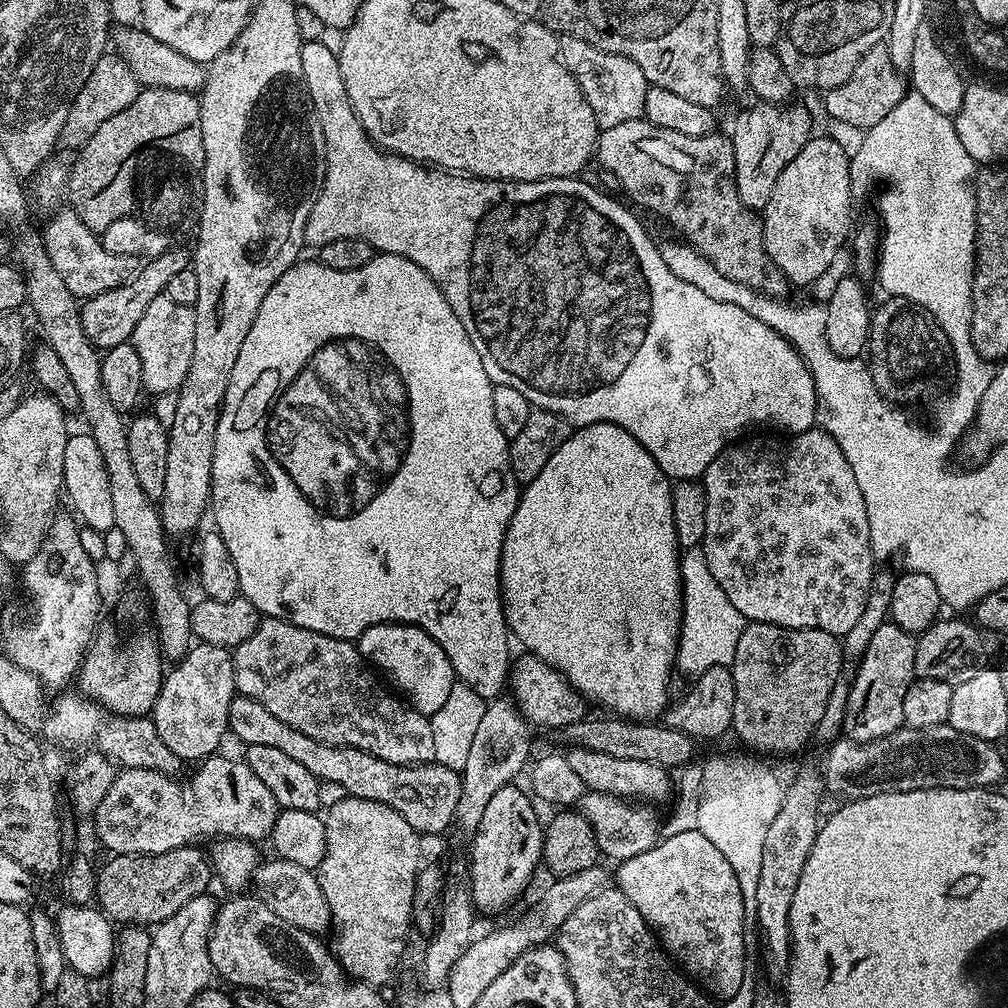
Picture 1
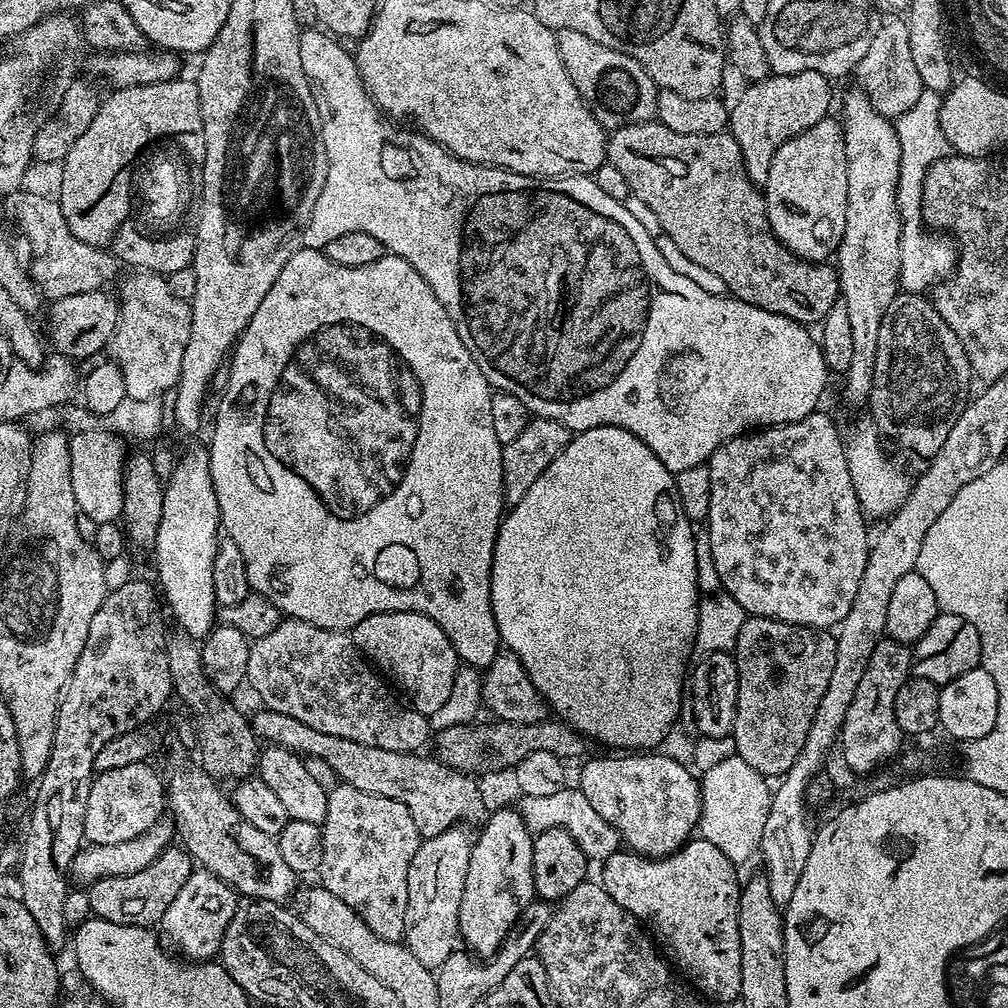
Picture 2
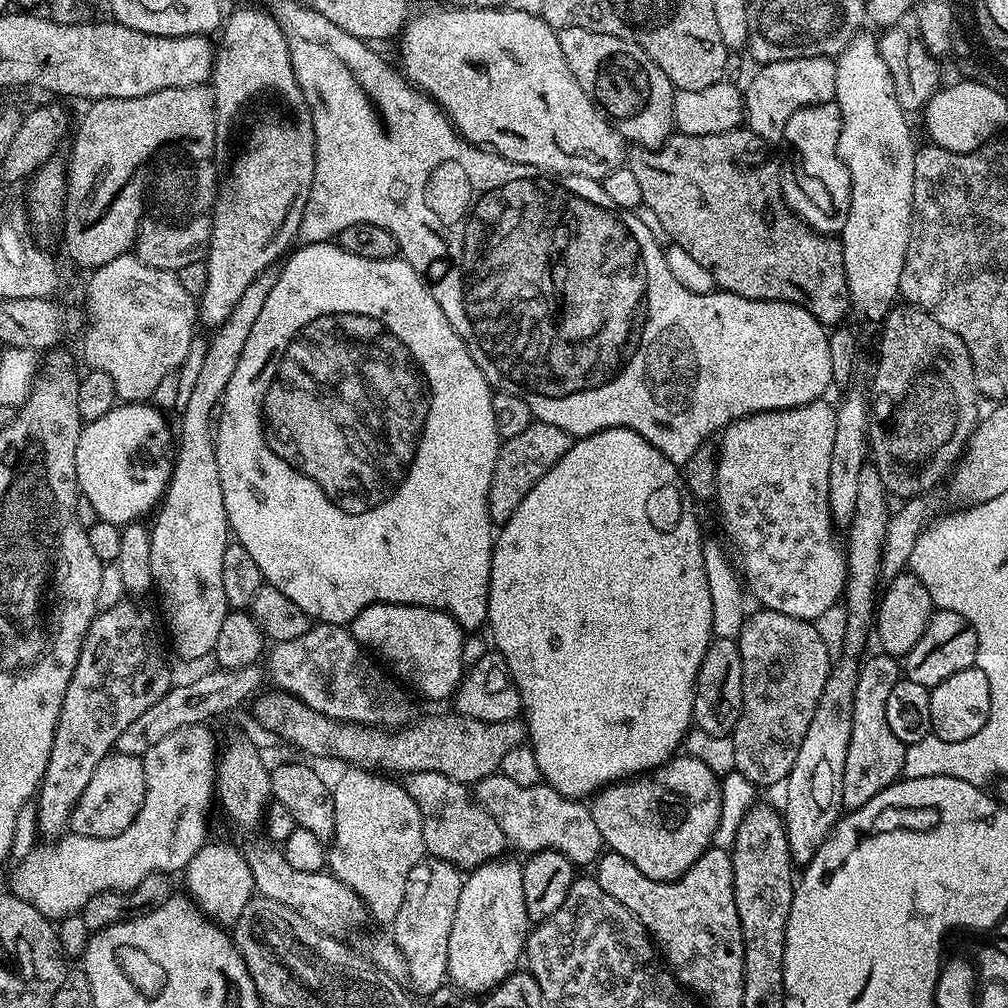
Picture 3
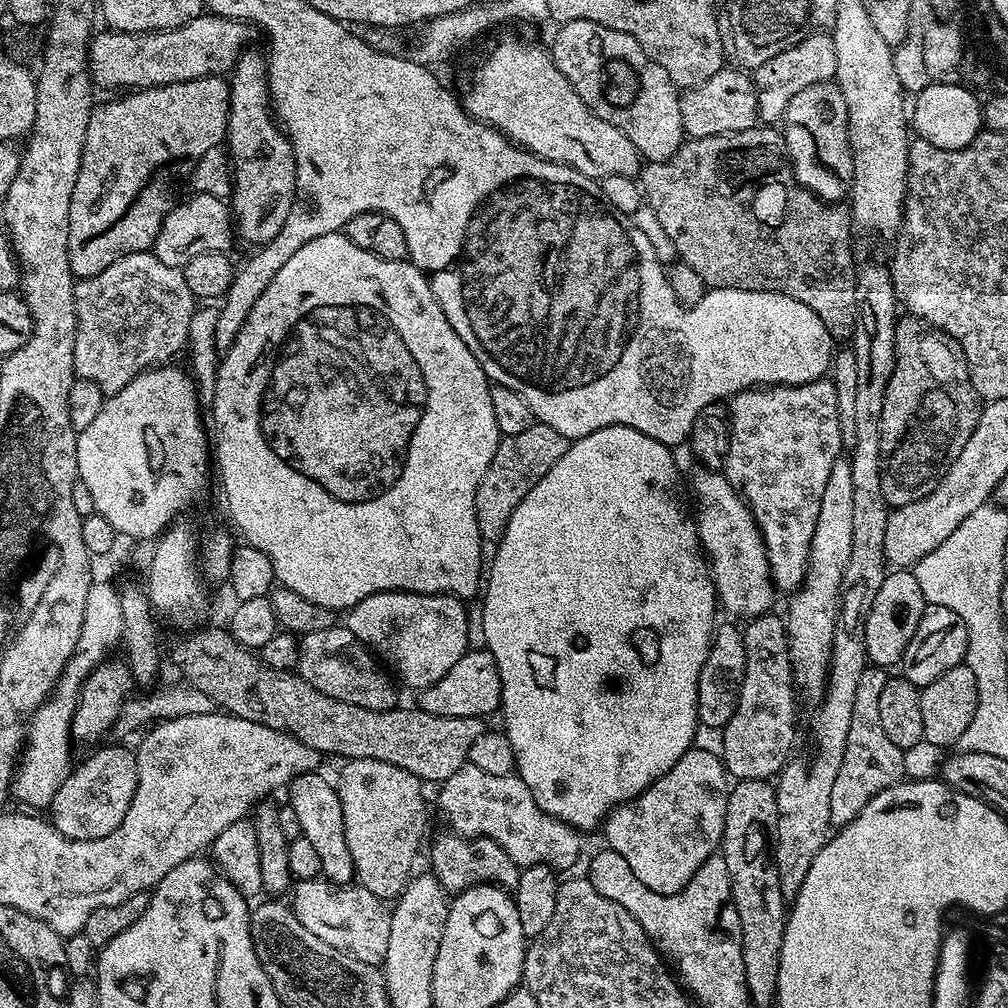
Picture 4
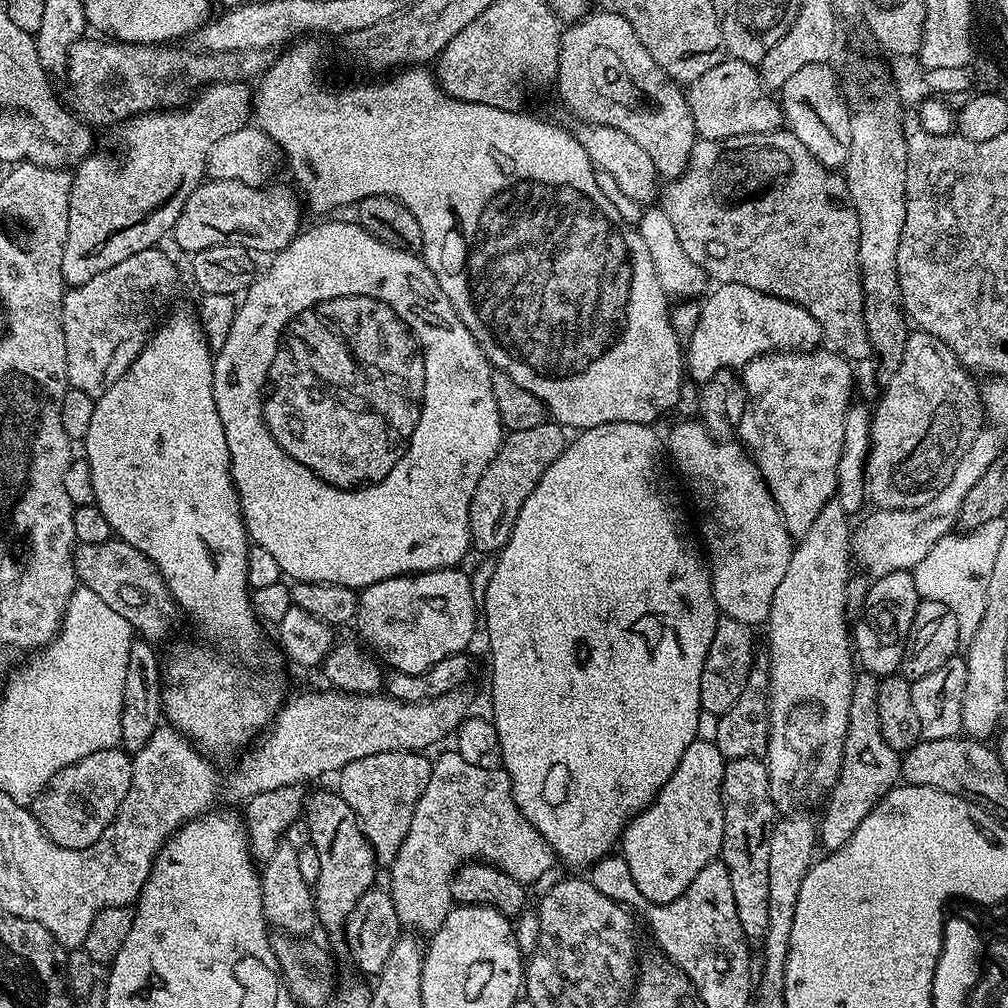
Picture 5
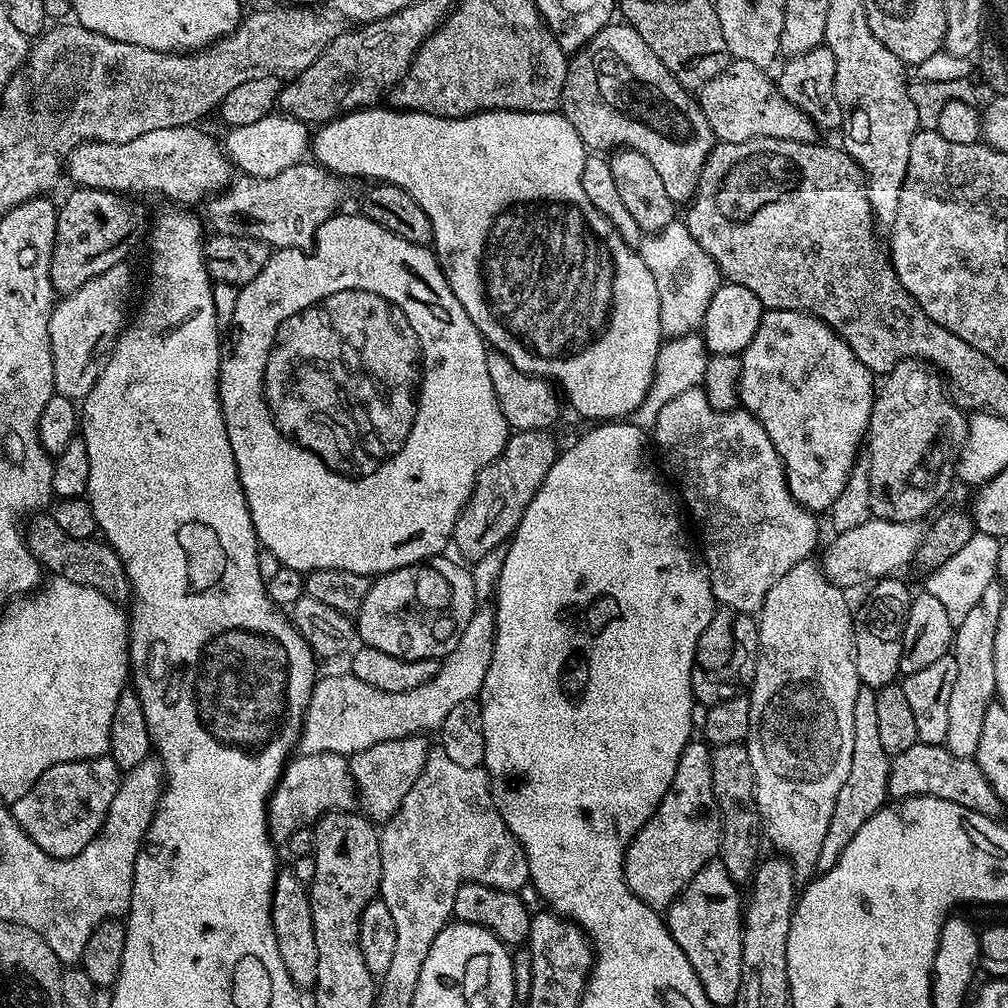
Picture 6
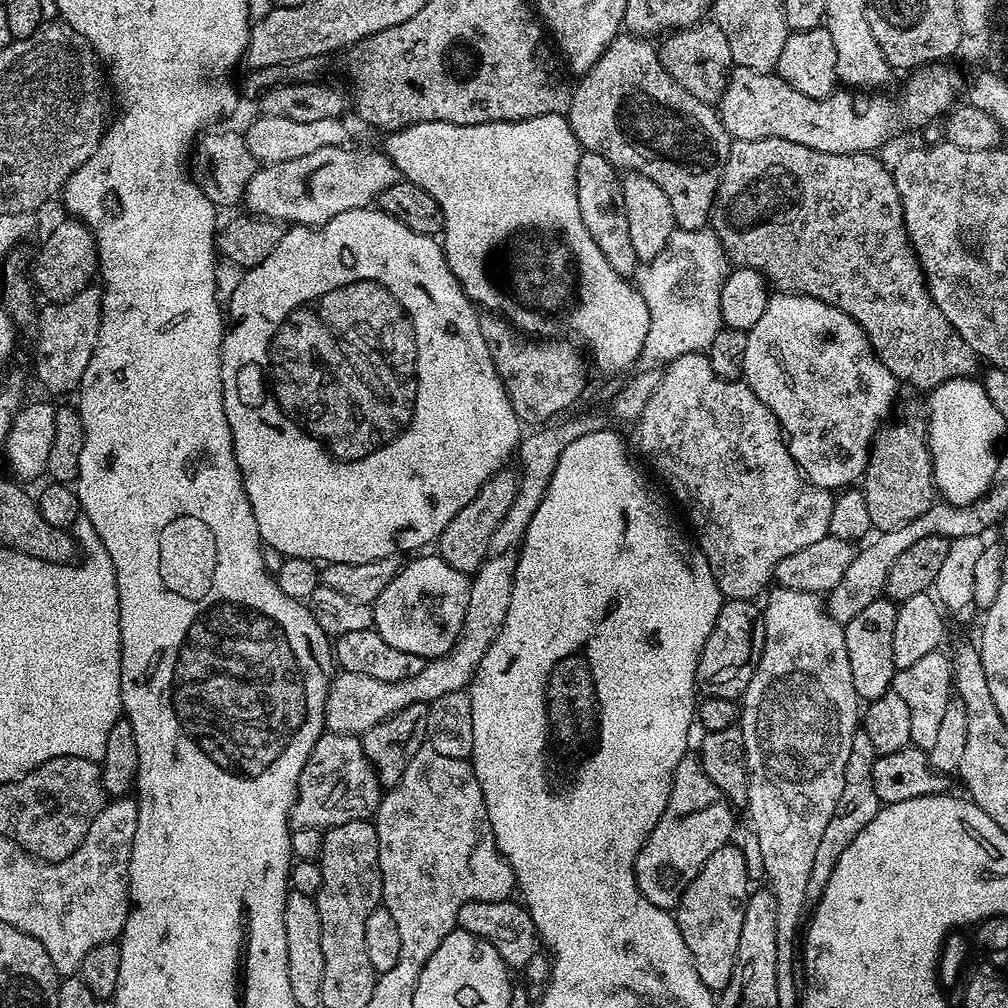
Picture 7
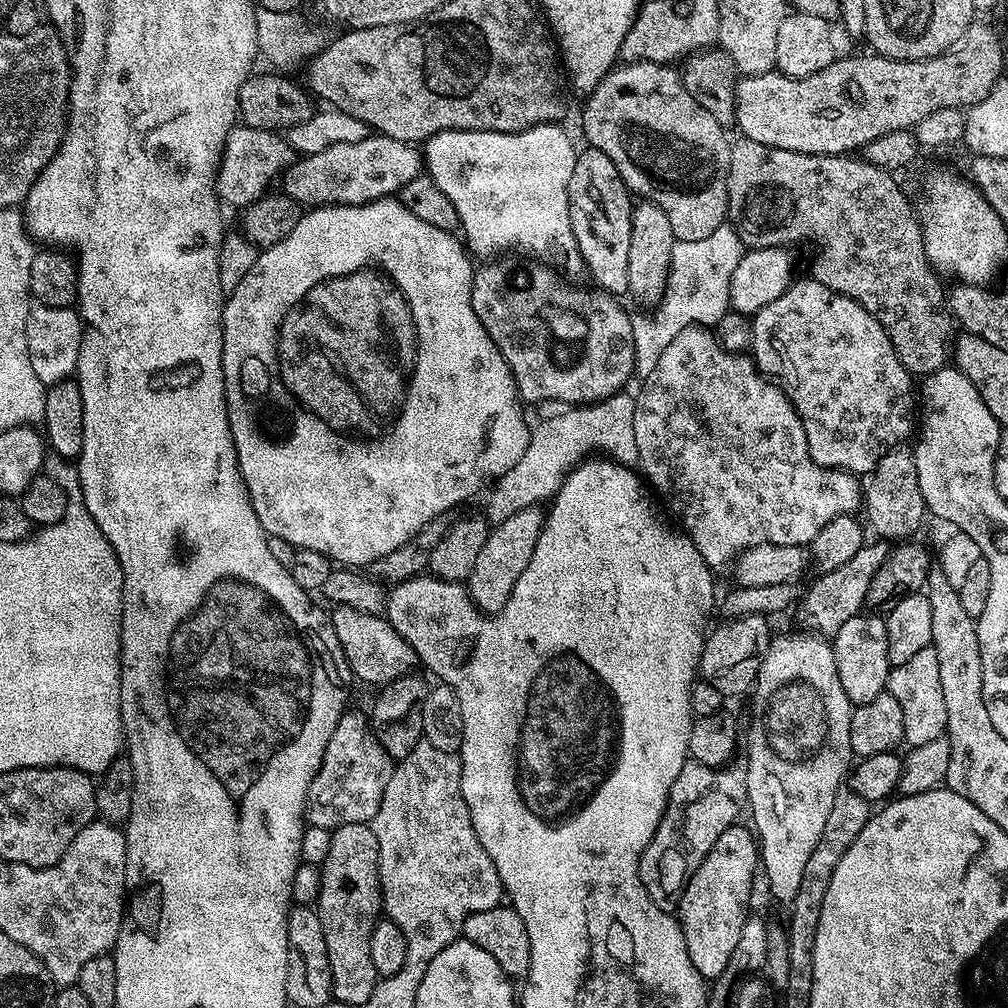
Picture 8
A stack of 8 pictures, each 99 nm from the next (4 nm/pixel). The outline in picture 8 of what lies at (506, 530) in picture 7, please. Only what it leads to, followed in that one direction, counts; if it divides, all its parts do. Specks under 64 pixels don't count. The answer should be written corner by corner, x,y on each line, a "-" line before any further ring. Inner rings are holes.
616,393
594,405
564,408
564,411
534,424
529,431
526,451
517,465
500,476
496,485
491,487
492,494
485,510
488,522
494,526
501,524
519,510
533,508
547,501
555,495
572,468
588,455
597,453
594,452
597,449
617,464
635,467
639,463
634,433
636,399
626,393

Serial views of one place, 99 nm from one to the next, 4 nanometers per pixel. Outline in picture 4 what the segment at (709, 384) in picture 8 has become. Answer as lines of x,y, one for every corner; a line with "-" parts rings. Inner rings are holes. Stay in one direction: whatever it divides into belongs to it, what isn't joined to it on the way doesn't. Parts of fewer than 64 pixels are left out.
697,467
695,469
696,473
692,476
692,488
690,484
690,492
696,495
696,504
694,500
694,519
696,522
696,529
700,535
700,546
704,549
704,554
708,558
708,563
712,569
712,581
716,587
716,599
718,601
719,607
724,608
732,616
744,616
743,618
755,618
757,616
762,616
773,611
772,599
778,596
778,589
775,584
772,583
772,568
768,564
768,551
764,545
764,536
760,532
759,526
756,524
756,519
752,513
751,508
748,507
747,500
737,492
736,487
724,477
723,471
713,470
710,468

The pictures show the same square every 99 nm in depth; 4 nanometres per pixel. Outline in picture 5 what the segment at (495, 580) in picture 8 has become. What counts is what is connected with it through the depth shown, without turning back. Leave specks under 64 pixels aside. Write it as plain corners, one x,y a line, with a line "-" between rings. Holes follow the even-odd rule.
464,690
447,692
421,704
401,704
387,694
356,696
353,692
327,691
304,692
297,700
289,699
280,709
278,726
261,735
239,757
244,798
300,784
327,772
339,773
350,762
370,754
428,750
431,744
447,736
449,739
470,712

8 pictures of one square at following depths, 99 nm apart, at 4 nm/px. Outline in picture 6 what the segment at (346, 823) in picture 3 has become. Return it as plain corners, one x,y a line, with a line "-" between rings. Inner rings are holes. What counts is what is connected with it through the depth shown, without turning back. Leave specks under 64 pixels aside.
417,734
390,742
378,742
370,746
370,750
355,752
349,759
348,765
356,783
358,804
369,820
386,821
398,810
398,806
402,806
402,798
410,794
410,786
418,782
418,774
422,774
422,766
426,766
430,747
428,739
427,735

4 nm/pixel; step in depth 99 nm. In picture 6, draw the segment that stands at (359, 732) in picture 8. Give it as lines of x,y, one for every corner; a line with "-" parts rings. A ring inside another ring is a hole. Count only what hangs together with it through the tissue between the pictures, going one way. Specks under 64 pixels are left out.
329,752
309,756
300,754
289,759
275,790
268,798
268,837
273,845
287,845
294,830
315,825
328,812
351,812
357,807
356,783
348,761
349,757

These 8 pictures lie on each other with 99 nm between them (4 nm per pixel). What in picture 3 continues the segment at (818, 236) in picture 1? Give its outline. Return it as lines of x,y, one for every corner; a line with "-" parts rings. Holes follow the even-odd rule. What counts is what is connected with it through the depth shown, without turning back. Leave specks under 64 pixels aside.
815,104
806,106
795,112
786,122
783,143
788,144
788,168
783,169
780,177
780,189
784,192
784,202
815,232
839,234
846,226
846,218
850,210
850,174
840,157
838,138
840,137
840,107
831,104

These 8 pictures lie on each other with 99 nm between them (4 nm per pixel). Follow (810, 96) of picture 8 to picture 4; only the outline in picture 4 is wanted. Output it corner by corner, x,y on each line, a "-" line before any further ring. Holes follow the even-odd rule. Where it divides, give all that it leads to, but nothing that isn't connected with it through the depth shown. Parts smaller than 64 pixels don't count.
720,68
718,74
706,78
706,82
687,89
681,95
682,126
691,139
721,136
727,132
741,132
757,127
760,111
753,77
747,71
736,68

